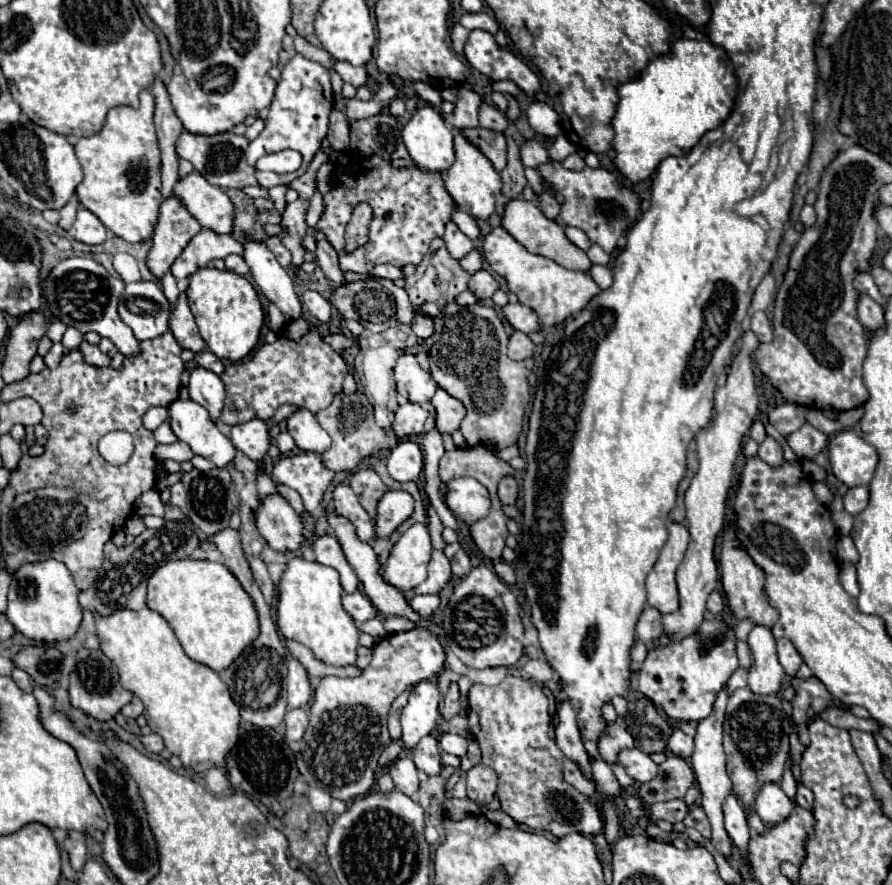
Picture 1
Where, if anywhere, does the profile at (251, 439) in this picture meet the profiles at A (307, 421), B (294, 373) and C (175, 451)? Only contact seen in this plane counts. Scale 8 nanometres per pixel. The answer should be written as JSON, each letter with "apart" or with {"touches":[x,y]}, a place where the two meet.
{"A":"apart","B":{"touches":[249,419]},"C":"apart"}

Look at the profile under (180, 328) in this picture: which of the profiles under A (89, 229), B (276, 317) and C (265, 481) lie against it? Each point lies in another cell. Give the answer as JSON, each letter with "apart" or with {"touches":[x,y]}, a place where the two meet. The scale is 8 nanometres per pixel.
{"A":"apart","B":"apart","C":"apart"}

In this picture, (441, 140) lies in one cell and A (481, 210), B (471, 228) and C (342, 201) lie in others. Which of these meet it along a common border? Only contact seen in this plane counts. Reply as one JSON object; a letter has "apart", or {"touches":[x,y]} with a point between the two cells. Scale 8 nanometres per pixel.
{"A":{"touches":[454,154]},"B":"apart","C":{"touches":[425,170]}}

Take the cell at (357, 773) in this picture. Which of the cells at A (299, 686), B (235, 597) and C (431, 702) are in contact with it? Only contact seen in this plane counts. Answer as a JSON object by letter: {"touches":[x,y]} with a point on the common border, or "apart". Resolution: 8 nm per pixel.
{"A":{"touches":[311,697]},"B":"apart","C":{"touches":[424,679]}}

